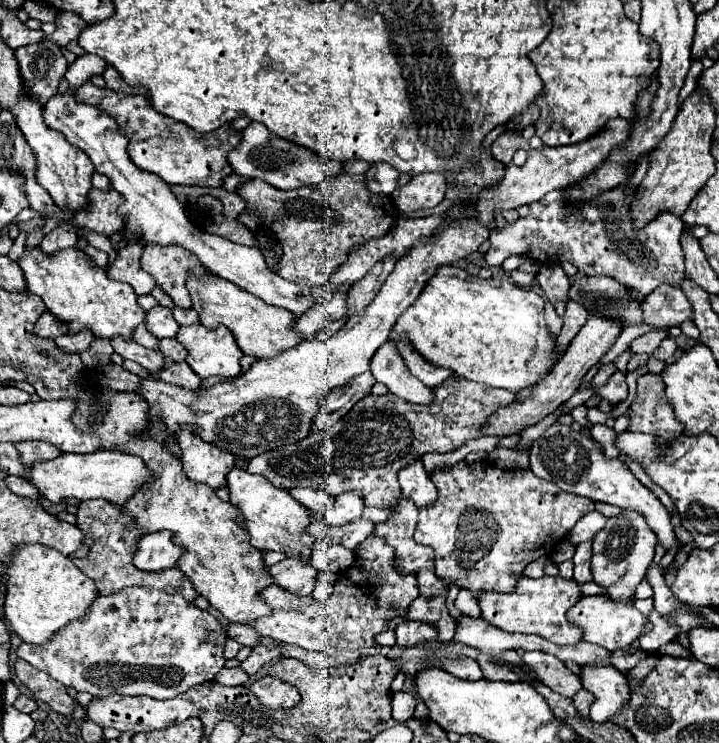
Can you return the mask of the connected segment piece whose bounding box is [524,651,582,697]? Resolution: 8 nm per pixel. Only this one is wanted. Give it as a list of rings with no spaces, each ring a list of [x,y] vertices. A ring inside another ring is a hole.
[[[528,651],[524,653],[524,663],[536,671],[536,675],[540,677],[540,681],[544,685],[548,685],[552,691],[566,695],[566,697],[574,697],[582,685],[578,675],[574,675],[570,669],[566,669],[566,665],[548,653],[540,653],[540,651]]]

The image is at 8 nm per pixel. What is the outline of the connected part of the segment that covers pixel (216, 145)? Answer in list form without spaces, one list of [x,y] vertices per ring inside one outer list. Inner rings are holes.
[[[84,83],[80,89],[78,89],[78,101],[82,103],[90,103],[90,105],[100,105],[102,111],[110,113],[116,121],[118,121],[118,127],[120,131],[130,139],[130,145],[128,145],[128,155],[130,159],[140,167],[140,169],[146,169],[158,177],[162,177],[166,183],[170,185],[198,185],[198,187],[222,187],[224,179],[228,175],[234,173],[234,169],[230,169],[230,163],[226,159],[226,155],[230,153],[230,149],[234,149],[240,141],[240,131],[236,131],[230,123],[226,123],[224,127],[220,127],[218,131],[214,133],[198,133],[194,129],[190,129],[186,123],[178,123],[174,121],[172,117],[166,117],[162,113],[158,113],[146,97],[142,95],[122,95],[122,93],[114,93],[110,89],[98,89],[96,85],[92,83]]]

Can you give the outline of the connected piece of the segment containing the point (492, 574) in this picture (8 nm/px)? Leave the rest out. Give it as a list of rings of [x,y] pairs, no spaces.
[[[460,461],[450,469],[432,471],[430,479],[438,489],[438,501],[428,509],[420,509],[414,541],[434,549],[438,577],[442,577],[448,587],[458,585],[460,589],[468,589],[476,599],[482,591],[512,593],[524,567],[540,557],[548,557],[554,547],[566,539],[576,521],[594,509],[594,501],[564,493],[558,485],[538,479],[530,469],[504,471],[490,461]]]

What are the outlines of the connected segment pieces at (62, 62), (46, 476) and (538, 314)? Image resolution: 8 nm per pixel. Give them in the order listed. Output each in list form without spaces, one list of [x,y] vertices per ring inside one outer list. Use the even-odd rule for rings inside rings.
[[[40,41],[36,45],[24,45],[14,51],[22,81],[26,81],[26,93],[38,97],[42,105],[58,91],[58,85],[68,69],[68,61],[60,47],[52,41]]]
[[[98,451],[88,455],[62,453],[60,457],[42,461],[30,469],[30,481],[38,487],[40,495],[52,503],[62,503],[62,499],[106,499],[114,505],[124,505],[126,499],[136,493],[136,489],[150,481],[150,477],[152,473],[140,457],[122,451]]]
[[[452,265],[438,269],[438,273],[422,289],[420,297],[400,315],[394,331],[408,333],[414,349],[430,363],[448,367],[456,375],[470,381],[484,383],[496,389],[508,389],[514,395],[544,379],[558,361],[556,339],[550,335],[544,319],[544,299],[534,289],[516,287],[508,279],[498,277],[472,277],[464,269]]]

